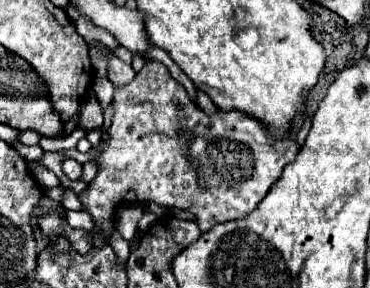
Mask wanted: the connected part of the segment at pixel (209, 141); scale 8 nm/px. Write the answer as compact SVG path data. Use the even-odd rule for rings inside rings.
M147 61L145 67L135 75L135 79L133 79L131 83L127 83L127 85L123 85L123 87L115 87L115 95L113 95L113 107L115 107L115 109L113 109L111 125L109 125L109 129L107 129L109 135L111 135L111 139L109 139L109 143L105 145L103 155L97 159L97 163L99 163L99 175L91 181L91 187L79 197L79 199L83 201L83 205L85 205L85 211L93 215L95 223L97 223L103 231L111 231L111 229L113 229L117 205L119 205L119 203L125 203L125 201L135 201L135 203L153 201L153 203L159 203L159 205L169 207L169 209L187 209L187 211L191 211L191 213L195 215L195 221L197 221L197 225L199 225L199 229L201 229L203 233L209 231L215 223L225 223L225 221L231 221L231 219L243 219L243 217L249 215L249 213L257 207L257 203L269 193L271 185L281 177L283 167L285 167L287 163L291 163L291 161L295 159L297 151L299 151L299 145L297 145L297 141L293 139L293 135L287 135L285 139L271 139L271 137L265 135L263 125L257 123L255 119L247 117L245 113L239 113L239 111L229 111L229 113L217 111L215 115L209 117L209 115L205 115L205 113L203 113L195 103L191 103L191 101L187 101L185 105L171 101L171 99L169 99L169 77L171 77L171 75L169 75L169 71L167 71L167 67L165 67L163 63L159 63L159 61ZM189 155L193 155L195 161L189 161ZM197 169L201 169L201 175L203 175L203 179L209 183L209 189L201 189L201 187L199 187L199 183L197 183Z

